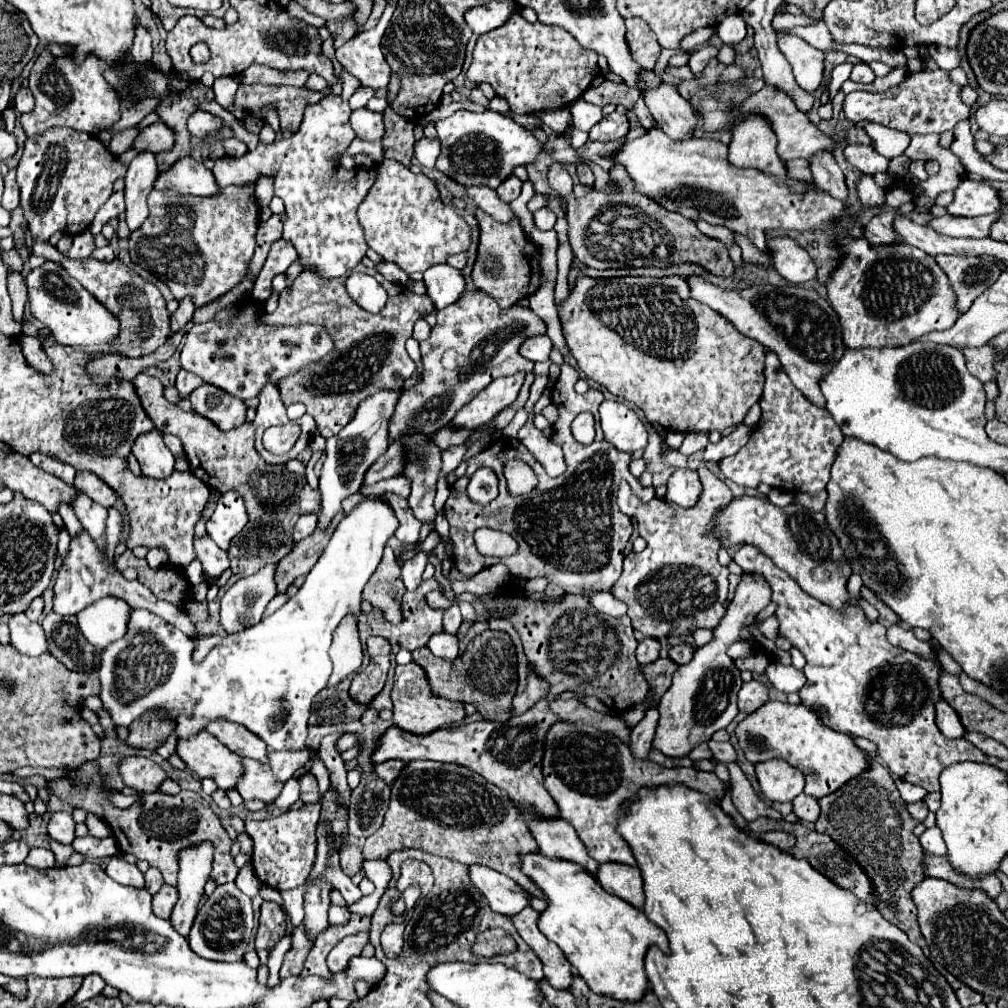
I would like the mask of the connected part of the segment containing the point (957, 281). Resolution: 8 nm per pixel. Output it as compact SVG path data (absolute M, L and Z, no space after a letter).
M938 255L936 263L944 269L950 279L952 289L958 295L958 311L964 313L972 301L990 287L1002 273L996 261L986 265L984 257L954 257L954 255Z

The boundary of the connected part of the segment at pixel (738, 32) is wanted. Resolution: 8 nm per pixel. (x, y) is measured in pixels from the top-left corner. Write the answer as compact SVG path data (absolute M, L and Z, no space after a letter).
M740 15L726 17L716 29L718 29L718 37L730 45L736 45L746 37L746 23L742 21Z

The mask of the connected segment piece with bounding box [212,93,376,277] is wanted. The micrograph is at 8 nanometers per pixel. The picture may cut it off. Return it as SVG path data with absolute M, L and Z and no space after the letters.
M328 93L320 103L306 107L306 113L304 113L304 119L302 119L298 133L294 133L286 139L274 141L270 145L260 143L254 151L248 151L240 159L228 157L228 155L220 157L214 161L216 165L212 169L216 183L220 187L256 183L260 173L262 175L274 175L276 177L274 193L284 201L286 215L288 215L286 223L284 223L282 239L290 241L296 247L302 263L306 267L316 267L322 277L342 277L342 275L350 273L362 261L362 257L366 255L366 249L368 249L368 245L364 241L364 231L356 219L356 209L374 183L374 177L376 177L374 169L350 169L350 171L346 171L344 167L340 167L340 163L332 161L332 157L344 153L354 139L354 131L350 127L350 113L352 113L352 109L346 101L342 101L340 97L332 97Z

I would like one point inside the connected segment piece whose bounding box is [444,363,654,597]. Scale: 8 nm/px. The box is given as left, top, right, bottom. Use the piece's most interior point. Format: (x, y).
(570, 531)

